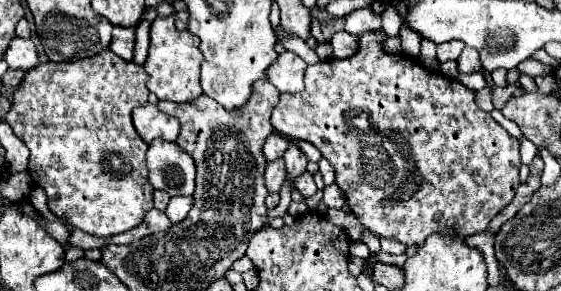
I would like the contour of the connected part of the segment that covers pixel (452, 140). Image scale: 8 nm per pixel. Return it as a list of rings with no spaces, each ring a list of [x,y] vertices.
[[[372,30],[372,34],[360,34],[356,38],[358,38],[358,52],[352,58],[344,58],[344,60],[332,58],[326,64],[316,64],[316,66],[306,68],[306,76],[304,76],[306,88],[300,94],[282,94],[280,96],[280,102],[272,112],[272,126],[290,138],[312,142],[322,152],[322,156],[334,166],[336,184],[344,192],[352,212],[362,220],[362,224],[372,234],[376,234],[380,238],[394,238],[398,242],[404,242],[406,246],[410,246],[410,244],[422,246],[428,234],[446,232],[448,228],[460,230],[462,236],[472,236],[472,234],[484,232],[488,228],[490,220],[514,198],[516,186],[520,186],[520,180],[518,180],[518,172],[522,166],[520,142],[514,136],[510,136],[488,112],[480,110],[474,102],[474,92],[468,90],[466,86],[462,86],[458,80],[446,78],[438,70],[430,70],[430,68],[422,66],[420,62],[414,62],[408,56],[388,54],[382,46],[386,40],[384,30]]]

